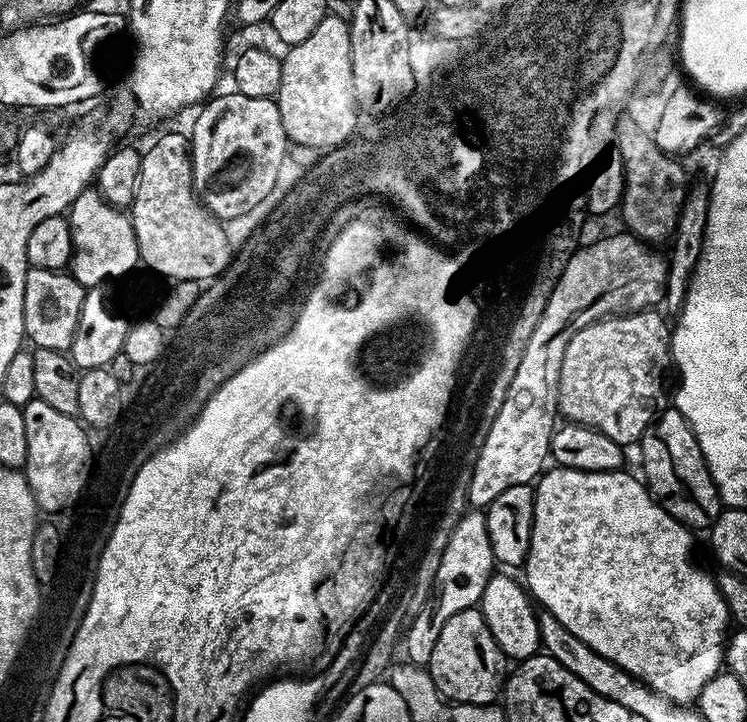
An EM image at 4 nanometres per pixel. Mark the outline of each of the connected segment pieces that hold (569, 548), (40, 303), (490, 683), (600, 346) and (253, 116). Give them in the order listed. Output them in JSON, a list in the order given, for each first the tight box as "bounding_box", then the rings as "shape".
[{"bounding_box":[522,467,730,706],"shape":[[[549,467],[539,477],[534,488],[536,494],[535,520],[528,558],[522,565],[522,573],[524,572],[525,576],[523,579],[526,581],[526,588],[531,599],[543,611],[558,618],[558,622],[562,622],[562,626],[566,626],[566,630],[570,630],[570,634],[574,634],[574,638],[582,638],[582,642],[586,642],[586,646],[590,646],[590,650],[602,654],[602,658],[614,662],[614,666],[626,670],[635,680],[642,681],[668,700],[673,700],[675,704],[688,706],[699,701],[702,686],[706,686],[706,682],[710,682],[710,678],[714,678],[717,672],[721,671],[722,661],[726,656],[726,637],[730,632],[728,607],[722,598],[720,587],[716,585],[716,576],[708,573],[696,561],[696,552],[692,549],[693,533],[680,521],[675,520],[665,510],[663,504],[652,495],[647,483],[639,475],[636,476],[631,476],[628,470],[583,472],[573,468]]]},{"bounding_box":[24,268,85,353],"shape":[[[29,268],[24,291],[24,334],[33,340],[36,348],[49,348],[67,353],[72,347],[74,330],[78,330],[78,318],[82,314],[85,288],[67,271]]]},{"bounding_box":[426,607,506,706],"shape":[[[474,607],[454,614],[454,618],[445,622],[426,667],[441,696],[461,704],[488,706],[495,701],[492,700],[495,696],[497,699],[501,695],[506,679],[504,664],[506,657],[500,652],[498,642],[494,642],[494,634],[490,634],[479,607]]]},{"bounding_box":[558,310,670,445],"shape":[[[656,310],[609,314],[593,320],[577,330],[566,346],[558,386],[559,415],[606,434],[615,444],[635,445],[658,415],[664,367],[669,364],[670,324]]]},{"bounding_box":[190,90,290,222],"shape":[[[229,90],[225,96],[216,94],[211,97],[199,109],[200,113],[196,116],[196,121],[192,124],[192,132],[190,131],[190,151],[192,153],[192,189],[196,192],[196,199],[212,213],[213,216],[219,218],[221,221],[229,222],[228,220],[236,220],[239,216],[247,214],[251,208],[256,208],[272,191],[276,188],[276,179],[280,176],[280,167],[283,166],[284,160],[286,164],[286,153],[290,148],[290,141],[288,135],[284,133],[284,127],[282,126],[282,114],[278,110],[275,99],[267,96],[266,98],[250,98],[246,94],[235,90]]]}]

